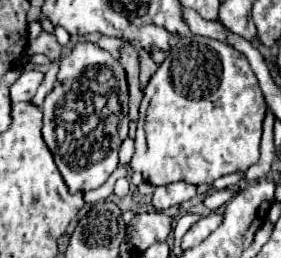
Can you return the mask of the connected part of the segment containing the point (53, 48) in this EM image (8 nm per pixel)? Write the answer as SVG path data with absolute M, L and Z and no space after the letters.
M42 31L34 41L28 43L26 47L26 55L36 55L42 53L46 55L50 61L58 61L62 55L62 45L56 41L56 37L52 33Z

